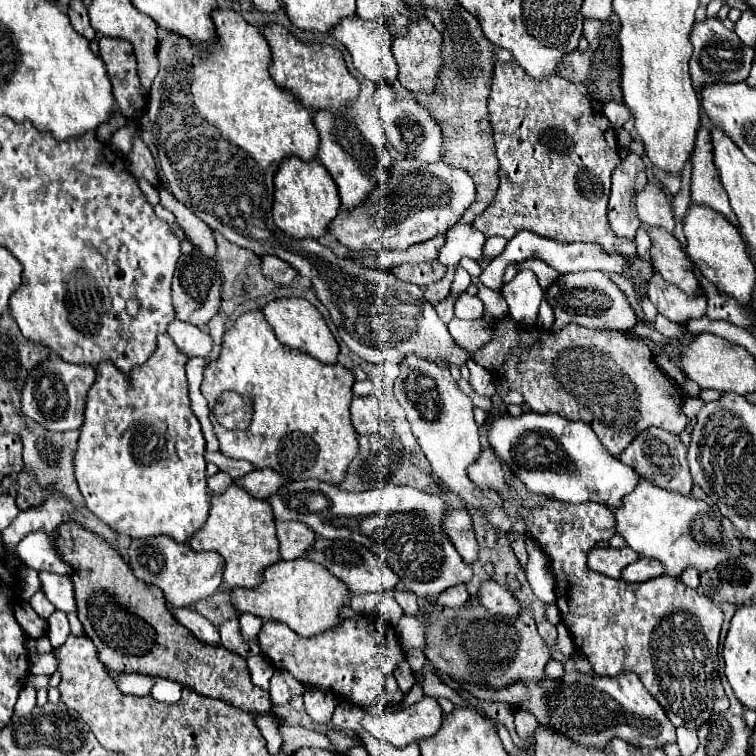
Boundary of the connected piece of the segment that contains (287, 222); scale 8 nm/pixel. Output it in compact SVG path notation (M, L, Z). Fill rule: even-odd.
M291 157L279 165L275 173L275 201L273 219L275 225L293 239L321 239L329 231L329 223L339 215L341 201L337 185L319 161L303 163Z

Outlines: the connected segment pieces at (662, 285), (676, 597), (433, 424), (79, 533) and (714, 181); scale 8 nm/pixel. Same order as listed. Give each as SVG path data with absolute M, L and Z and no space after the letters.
M655 269L649 279L649 299L657 311L673 323L685 323L705 315L705 297L683 297L683 293L667 283Z
M549 501L541 507L521 507L519 509L519 515L525 519L527 527L529 527L529 533L531 537L541 545L541 549L547 553L547 557L551 559L551 569L553 569L553 575L555 575L555 581L557 581L557 607L561 609L561 619L565 623L565 627L569 629L571 637L573 637L573 643L575 647L589 659L589 663L593 665L593 671L597 675L617 675L619 671L633 671L639 675L641 683L645 685L645 689L659 701L659 705L665 709L669 721L675 725L675 727L687 727L687 729L699 729L703 723L705 723L705 717L703 713L709 711L709 713L723 713L729 709L729 699L723 691L723 685L721 685L721 679L719 679L719 655L717 655L717 649L719 649L719 631L721 631L721 625L723 625L723 611L719 609L717 603L713 603L709 597L705 595L699 595L695 589L689 589L681 583L681 579L677 577L667 577L667 575L661 575L661 577L655 577L651 581L643 581L639 585L627 585L625 581L621 579L609 579L601 573L595 573L595 571L589 571L587 565L585 565L585 559L587 559L587 553L591 547L597 545L599 539L611 539L615 535L615 519L611 517L609 509L605 505L599 505L599 503L583 503L583 505L563 505L559 501Z
M409 357L407 361L403 361L401 373L395 379L395 397L407 413L407 421L411 423L413 435L417 437L427 461L431 463L433 475L437 475L447 491L455 493L463 501L463 507L467 511L481 513L485 543L487 547L495 547L499 541L499 527L483 515L485 505L475 495L475 483L467 475L467 467L473 465L481 455L479 425L473 417L471 399L459 389L449 369L441 369L439 365L423 361L419 357Z
M65 521L57 527L53 533L55 537L55 551L63 561L67 561L69 567L75 571L69 573L69 579L75 589L75 603L77 603L77 617L83 623L85 635L95 643L99 661L113 673L141 673L141 675L153 675L153 677L165 677L171 681L177 681L181 685L191 687L193 691L207 695L207 697L219 697L243 711L257 711L257 713L271 713L271 701L269 693L255 687L249 679L247 663L243 657L223 649L215 649L211 645L203 645L183 625L177 623L173 613L167 607L165 595L161 589L155 589L147 583L139 583L139 579L131 573L131 567L127 561L97 533L89 531L87 527Z
M703 127L697 133L695 151L691 155L693 161L693 183L691 183L691 199L695 205L705 205L717 213L721 213L733 227L739 229L739 221L729 205L727 191L723 189L719 175L713 165L713 147L709 141L709 127Z

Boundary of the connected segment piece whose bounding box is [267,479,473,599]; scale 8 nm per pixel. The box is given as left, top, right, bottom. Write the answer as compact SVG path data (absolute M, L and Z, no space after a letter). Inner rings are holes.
M307 479L285 483L267 503L273 509L275 521L301 521L317 537L355 541L373 547L373 553L379 553L399 575L401 585L419 597L437 599L449 587L467 583L473 577L473 569L463 563L441 529L445 505L435 493L391 483L365 493L349 493L335 485Z

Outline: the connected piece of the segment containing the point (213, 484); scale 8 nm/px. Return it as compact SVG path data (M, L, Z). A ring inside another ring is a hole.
M219 471L219 473L213 475L213 477L209 477L209 493L211 493L211 495L221 495L221 493L225 493L227 487L231 487L231 485L233 485L233 479L231 479L227 473L223 473L223 471Z

